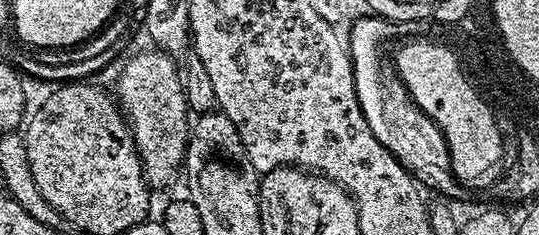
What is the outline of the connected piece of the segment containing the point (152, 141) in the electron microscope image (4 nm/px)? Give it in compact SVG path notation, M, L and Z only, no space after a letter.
M147 47L144 53L131 57L119 73L117 100L135 137L135 149L143 161L143 175L148 186L167 185L184 168L188 134L192 122L187 121L187 93L183 89L181 69L176 58Z

